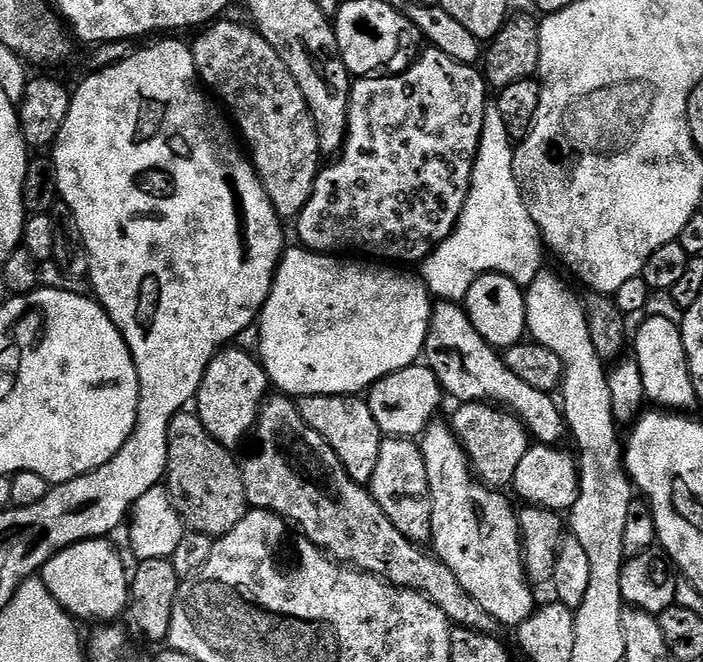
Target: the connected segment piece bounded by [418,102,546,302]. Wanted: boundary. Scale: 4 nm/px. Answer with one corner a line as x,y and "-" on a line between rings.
495,102
489,103
484,110
482,134
462,214
452,235
419,265
419,275
437,301
463,302
472,283
488,272
508,276
521,286
534,282
534,278
541,275
544,252
546,256
540,227
530,218
530,210
514,178
514,141
506,134
498,106

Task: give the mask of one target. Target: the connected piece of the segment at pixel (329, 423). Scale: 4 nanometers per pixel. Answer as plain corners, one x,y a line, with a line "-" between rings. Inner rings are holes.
301,396
295,401
295,406
300,418
328,443
349,478
361,486
370,483
374,466
378,466
382,433
367,403
350,396

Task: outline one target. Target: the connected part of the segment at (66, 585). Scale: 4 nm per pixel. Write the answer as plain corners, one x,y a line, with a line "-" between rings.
107,539
87,540
81,544
70,546
66,550
62,550
54,558
50,558
50,562
46,562
46,566
40,569
39,579
44,581
46,590
50,590
50,594
69,616
77,621
83,620
100,620
96,622
112,622
115,616
124,616
128,606
128,585
130,583
129,573
124,573
124,564
120,561
120,556
116,553
116,548

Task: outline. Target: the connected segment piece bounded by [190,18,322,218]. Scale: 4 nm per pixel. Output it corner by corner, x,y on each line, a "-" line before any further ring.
221,18
207,25
199,33
201,36
191,41
196,75
201,85
228,107
227,115
236,119
235,127
238,132
240,127
242,140
244,135
247,155
260,175
277,216
295,218
312,197
316,174
322,167
312,116
302,98
302,90
298,90
294,76
286,70
274,46
270,46
255,27
235,24
228,19

